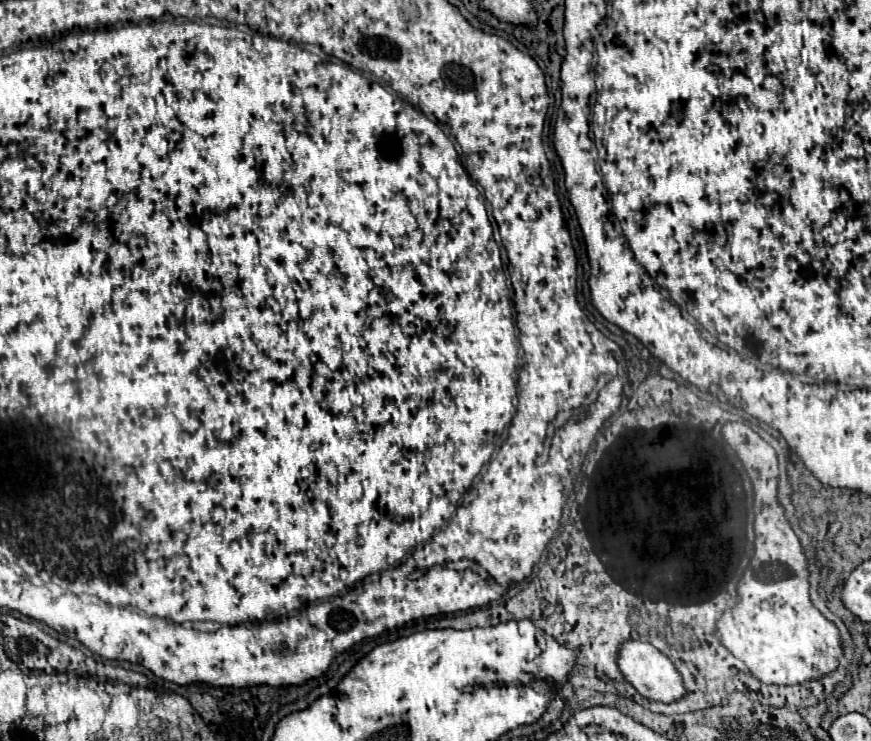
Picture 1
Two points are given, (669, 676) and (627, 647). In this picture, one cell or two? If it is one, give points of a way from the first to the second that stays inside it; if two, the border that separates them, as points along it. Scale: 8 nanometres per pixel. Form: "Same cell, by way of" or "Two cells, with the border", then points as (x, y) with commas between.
Same cell, by way of (651, 658)

